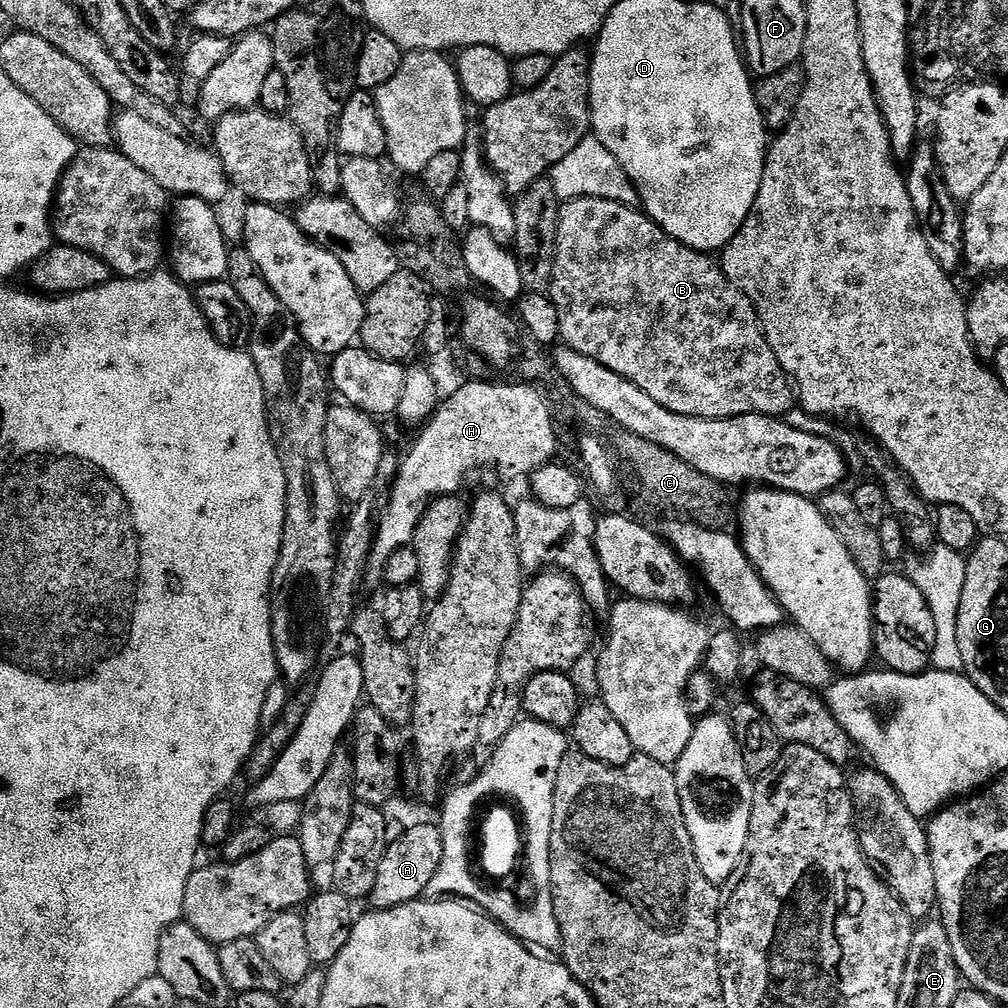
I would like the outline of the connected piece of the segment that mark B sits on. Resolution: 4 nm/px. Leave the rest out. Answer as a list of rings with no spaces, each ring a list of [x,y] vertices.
[[[578,198],[561,203],[552,257],[550,289],[552,301],[558,310],[560,340],[567,347],[578,350],[578,354],[586,354],[586,358],[594,358],[594,362],[602,362],[602,366],[614,370],[614,374],[622,374],[626,382],[634,382],[638,390],[646,390],[646,394],[650,394],[650,398],[654,398],[658,406],[666,406],[666,410],[674,410],[674,414],[715,420],[729,420],[735,416],[745,416],[755,412],[763,416],[787,417],[787,412],[792,407],[795,409],[798,404],[795,387],[782,370],[774,350],[770,350],[770,342],[765,338],[764,331],[760,329],[760,319],[750,298],[733,286],[723,267],[712,260],[715,259],[709,253],[687,248],[682,242],[670,238],[649,216],[644,215],[639,207],[610,202],[606,198]]]

